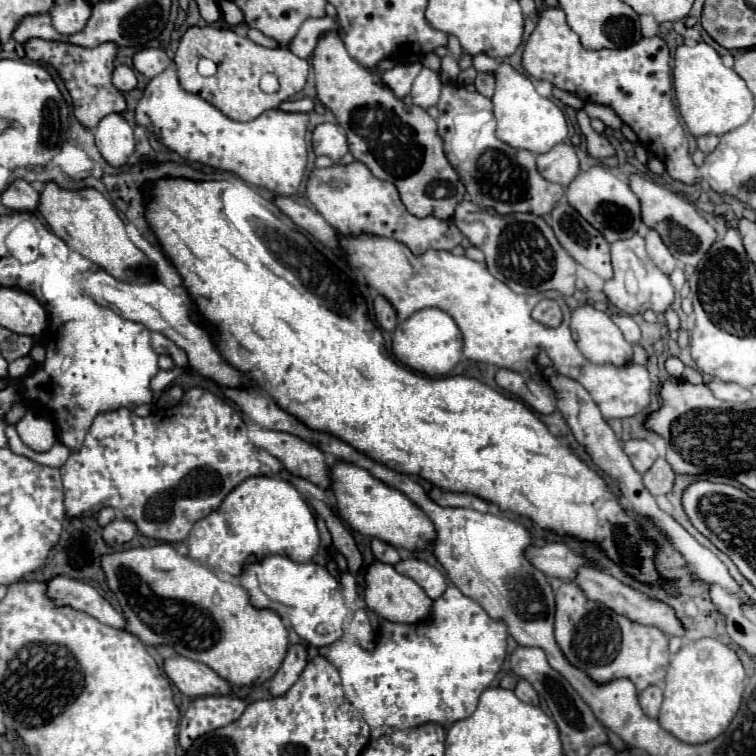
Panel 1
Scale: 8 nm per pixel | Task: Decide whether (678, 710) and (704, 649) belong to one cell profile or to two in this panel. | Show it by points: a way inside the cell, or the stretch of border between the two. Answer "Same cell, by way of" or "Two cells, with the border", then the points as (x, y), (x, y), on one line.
Same cell, by way of (679, 681), (692, 653)

